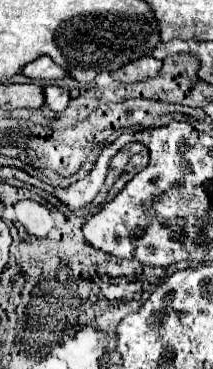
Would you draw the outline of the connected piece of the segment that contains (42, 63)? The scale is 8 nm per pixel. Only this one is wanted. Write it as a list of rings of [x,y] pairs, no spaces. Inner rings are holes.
[[[39,56],[37,60],[33,60],[31,64],[27,64],[23,68],[23,74],[27,78],[43,78],[43,80],[57,80],[65,76],[65,70],[59,68],[59,64],[55,64],[49,56]]]

